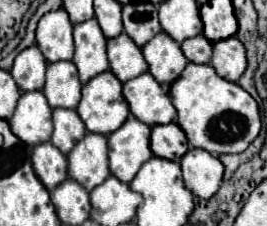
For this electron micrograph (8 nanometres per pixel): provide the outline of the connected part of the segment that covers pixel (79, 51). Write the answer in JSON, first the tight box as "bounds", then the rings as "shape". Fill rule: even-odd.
{"bounds":[73,19,109,83],"shape":[[[87,19],[75,25],[75,57],[73,63],[79,69],[81,83],[87,83],[95,75],[109,69],[107,59],[107,39],[97,23],[97,19]]]}

